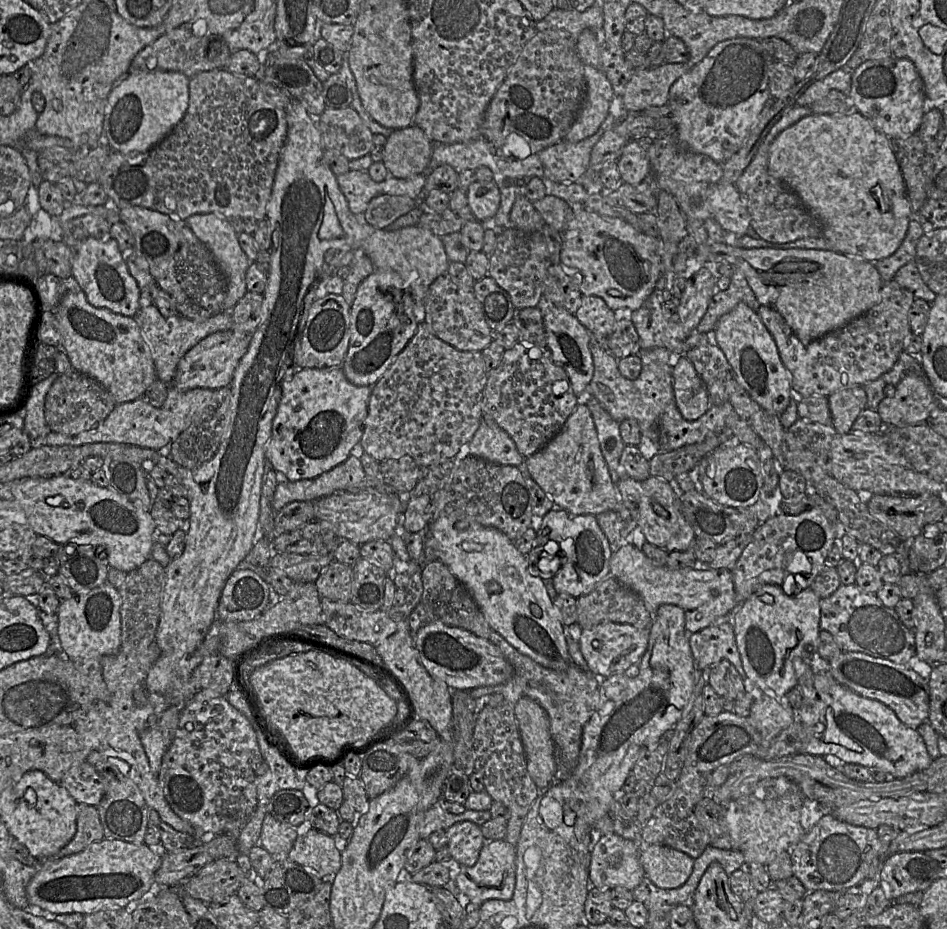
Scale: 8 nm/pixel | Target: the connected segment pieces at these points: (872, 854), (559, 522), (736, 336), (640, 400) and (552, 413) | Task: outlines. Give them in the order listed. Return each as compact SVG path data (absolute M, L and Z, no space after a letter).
M829 813L824 815L791 849L793 875L802 882L807 892L817 890L845 892L879 875L887 858L887 844L880 841L876 829L848 824Z
M554 507L542 517L540 528L536 531L534 546L546 546L548 541L559 544L563 556L563 564L558 572L551 579L553 587L558 595L566 594L576 599L589 594L597 585L610 575L611 546L601 530L596 516L591 514L571 515L564 509L554 509Z
M740 302L719 319L707 337L709 344L717 345L722 350L736 379L750 397L762 409L780 416L794 397L794 392L776 342L758 312Z
M589 346L594 374L589 384L590 393L601 403L617 422L624 419L635 420L642 436L657 441L660 452L670 452L678 448L702 442L708 434L721 433L727 429L726 419L734 411L729 401L721 405L710 404L708 410L695 421L685 420L677 408L673 393L672 354L665 348L641 349L641 372L634 380L621 375L618 359L600 347Z
M517 342L504 351L500 365L488 372L483 415L490 416L514 440L527 458L544 447L563 427L578 405L578 396L566 372L557 365L547 347Z

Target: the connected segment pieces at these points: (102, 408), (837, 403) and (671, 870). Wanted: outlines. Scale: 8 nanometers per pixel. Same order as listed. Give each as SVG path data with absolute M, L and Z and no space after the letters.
M74 370L59 375L50 387L45 400L45 418L51 431L78 434L97 425L116 405L112 395L100 383Z
M863 386L841 389L827 398L836 433L849 433L860 413L867 407L867 395Z
M644 844L640 861L645 876L662 889L682 886L690 877L694 859L689 855L664 845Z

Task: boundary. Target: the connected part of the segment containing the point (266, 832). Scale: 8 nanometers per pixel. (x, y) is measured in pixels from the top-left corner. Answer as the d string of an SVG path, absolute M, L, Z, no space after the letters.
M267 813L261 828L259 844L271 855L288 854L298 837L296 827Z

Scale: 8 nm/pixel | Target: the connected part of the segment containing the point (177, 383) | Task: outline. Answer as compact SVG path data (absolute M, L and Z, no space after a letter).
M233 330L214 332L188 350L179 360L172 385L181 391L195 388L218 389L229 386L234 372L248 350L252 334Z

